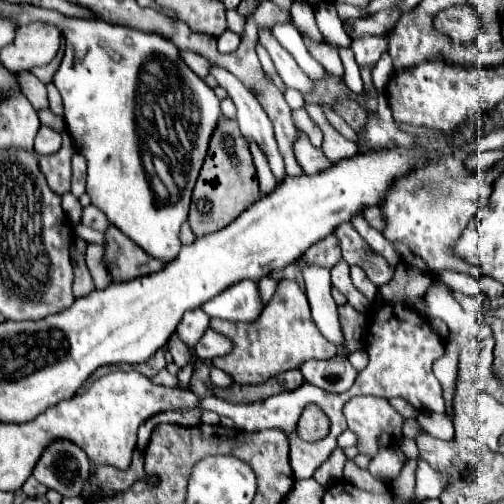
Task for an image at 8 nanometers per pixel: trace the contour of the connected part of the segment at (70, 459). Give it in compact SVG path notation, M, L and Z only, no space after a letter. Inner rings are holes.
M52 439L42 451L32 475L48 489L62 493L64 497L80 495L82 483L88 477L88 455L70 439Z

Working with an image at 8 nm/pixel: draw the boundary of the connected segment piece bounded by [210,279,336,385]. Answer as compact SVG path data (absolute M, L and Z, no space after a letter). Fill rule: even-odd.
M282 279L278 283L274 297L262 309L256 321L228 323L222 319L210 319L210 327L234 341L232 353L216 357L214 365L226 371L232 381L240 385L260 385L282 371L298 369L298 365L308 359L332 359L336 355L336 347L332 347L332 343L328 343L324 335L320 335L310 315L310 305L304 291L288 279Z

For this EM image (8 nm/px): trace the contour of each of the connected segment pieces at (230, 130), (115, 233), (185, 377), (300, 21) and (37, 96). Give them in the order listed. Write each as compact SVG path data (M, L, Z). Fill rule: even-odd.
M220 117L220 123L212 133L212 143L208 145L208 155L198 175L196 187L192 191L188 223L196 233L196 237L220 231L228 223L232 223L256 199L260 199L260 189L258 189L258 177L248 149L248 141L236 127L234 119Z
M108 225L104 243L104 265L116 283L132 281L150 273L160 271L164 265L146 255L132 239L128 239L116 225Z
M192 353L190 363L186 367L182 367L180 373L178 373L178 379L180 379L180 387L182 389L186 389L186 383L190 383L190 377L192 377L192 371L194 371L194 363L196 363L196 353Z
M294 1L294 5L292 5L292 17L294 17L294 25L298 27L298 31L304 29L304 31L308 31L308 35L314 41L322 43L322 35L318 31L318 25L316 25L316 19L314 19L314 9L312 9L310 3L306 3L306 1Z
M18 73L18 75L22 75L22 79L20 79L20 83L22 83L22 91L26 93L26 97L28 97L28 101L32 103L32 107L36 109L36 111L44 111L44 109L48 109L48 97L46 97L46 85L40 81L40 79L36 79L32 73Z

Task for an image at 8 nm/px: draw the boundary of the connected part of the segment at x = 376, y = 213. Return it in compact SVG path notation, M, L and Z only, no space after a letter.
M378 205L366 207L362 215L364 215L364 219L366 219L374 229L378 229L378 231L384 231L384 229L386 229L386 217L384 217L384 213L382 213L382 209L380 209Z

